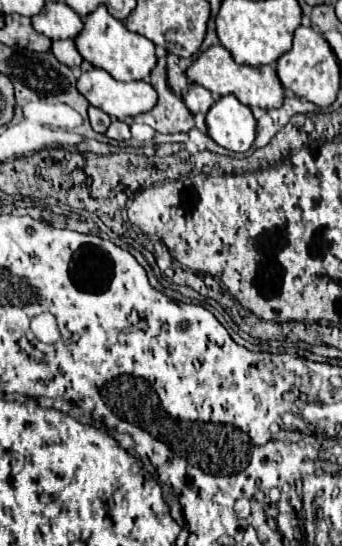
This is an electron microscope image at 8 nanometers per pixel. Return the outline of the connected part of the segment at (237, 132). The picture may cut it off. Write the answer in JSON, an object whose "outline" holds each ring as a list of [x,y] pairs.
{"outline":[[[221,96],[205,116],[209,136],[233,152],[247,152],[257,136],[257,120],[235,96]]]}

